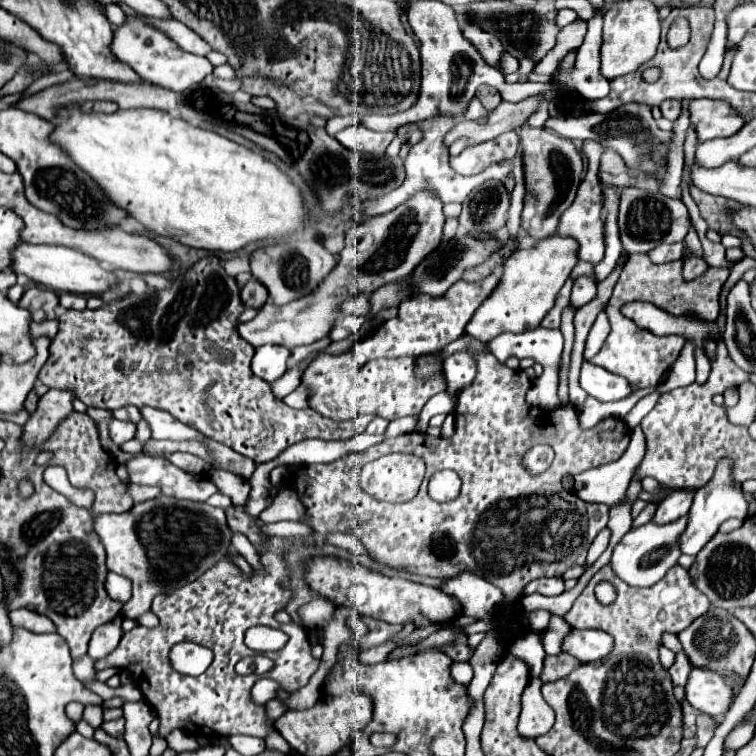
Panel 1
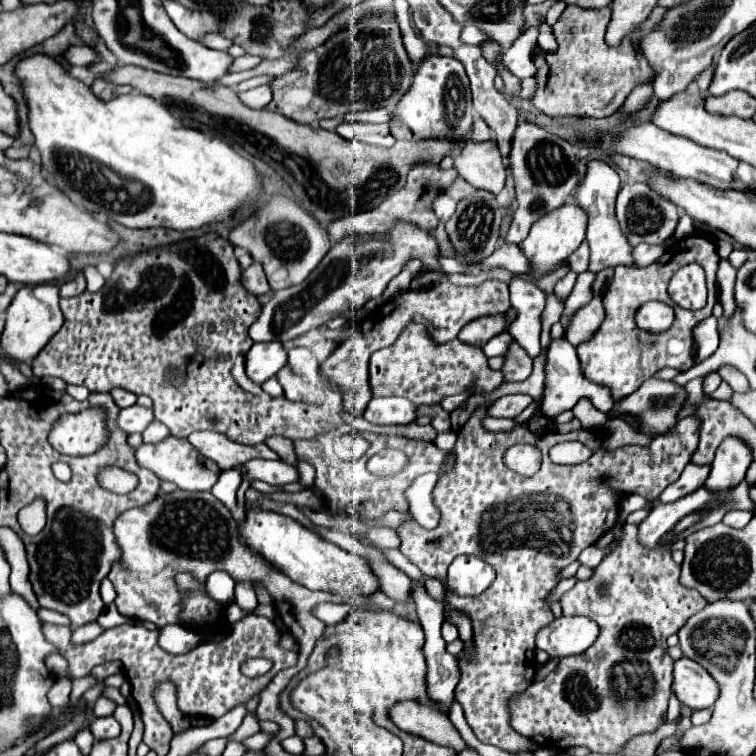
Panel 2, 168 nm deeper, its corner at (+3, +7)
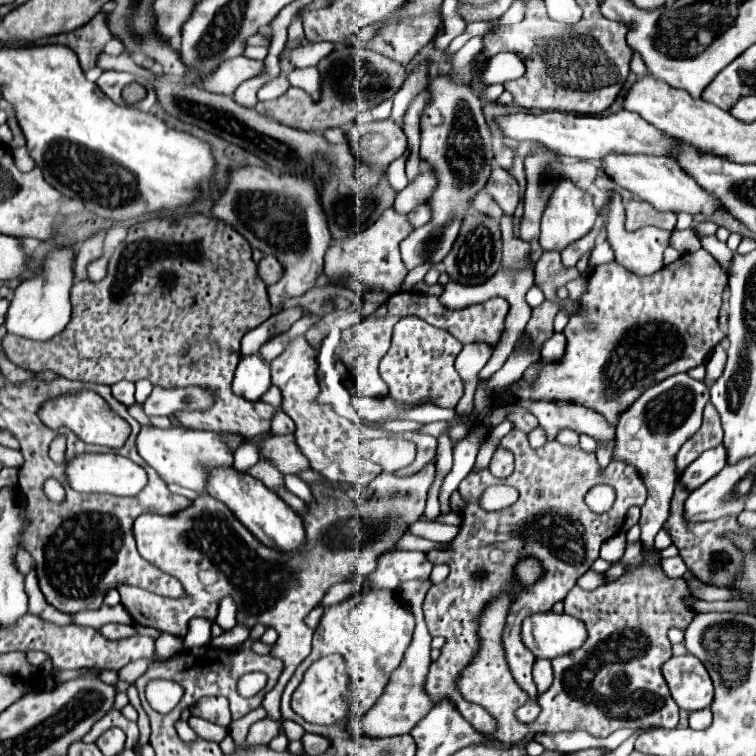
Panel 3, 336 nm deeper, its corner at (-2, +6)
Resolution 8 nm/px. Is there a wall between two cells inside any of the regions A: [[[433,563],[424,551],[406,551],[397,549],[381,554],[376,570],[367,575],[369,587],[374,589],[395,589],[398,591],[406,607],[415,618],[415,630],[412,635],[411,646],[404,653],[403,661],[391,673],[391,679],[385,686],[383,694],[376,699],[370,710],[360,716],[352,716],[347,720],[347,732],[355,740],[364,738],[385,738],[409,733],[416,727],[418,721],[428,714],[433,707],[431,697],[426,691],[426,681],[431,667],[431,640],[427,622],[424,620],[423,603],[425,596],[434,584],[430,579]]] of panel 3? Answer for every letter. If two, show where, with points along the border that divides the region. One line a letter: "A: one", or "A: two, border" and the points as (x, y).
A: two, border (429, 578), (425, 580), (405, 580), (396, 590)

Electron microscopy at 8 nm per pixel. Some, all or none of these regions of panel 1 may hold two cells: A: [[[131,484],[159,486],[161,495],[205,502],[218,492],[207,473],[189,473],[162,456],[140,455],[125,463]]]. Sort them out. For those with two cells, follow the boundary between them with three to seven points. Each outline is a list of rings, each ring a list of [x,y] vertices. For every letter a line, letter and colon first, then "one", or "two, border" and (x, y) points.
A: one

